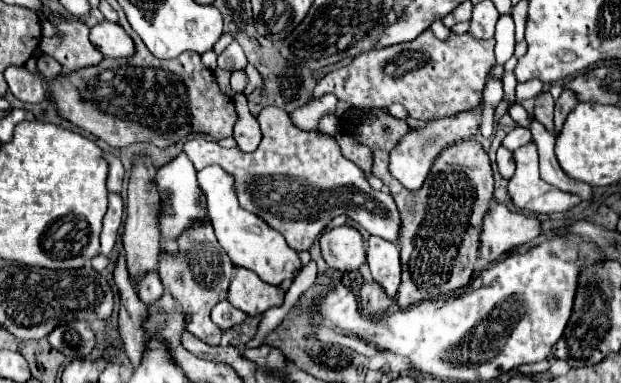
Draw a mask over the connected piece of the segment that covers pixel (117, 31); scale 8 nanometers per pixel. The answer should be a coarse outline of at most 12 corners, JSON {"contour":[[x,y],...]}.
{"contour":[[106,19],[90,29],[104,57],[130,57],[134,43],[118,23]]}

